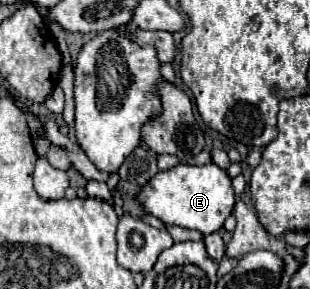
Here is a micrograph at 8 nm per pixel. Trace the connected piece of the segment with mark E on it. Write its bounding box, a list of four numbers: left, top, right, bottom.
[138,165,234,235]

